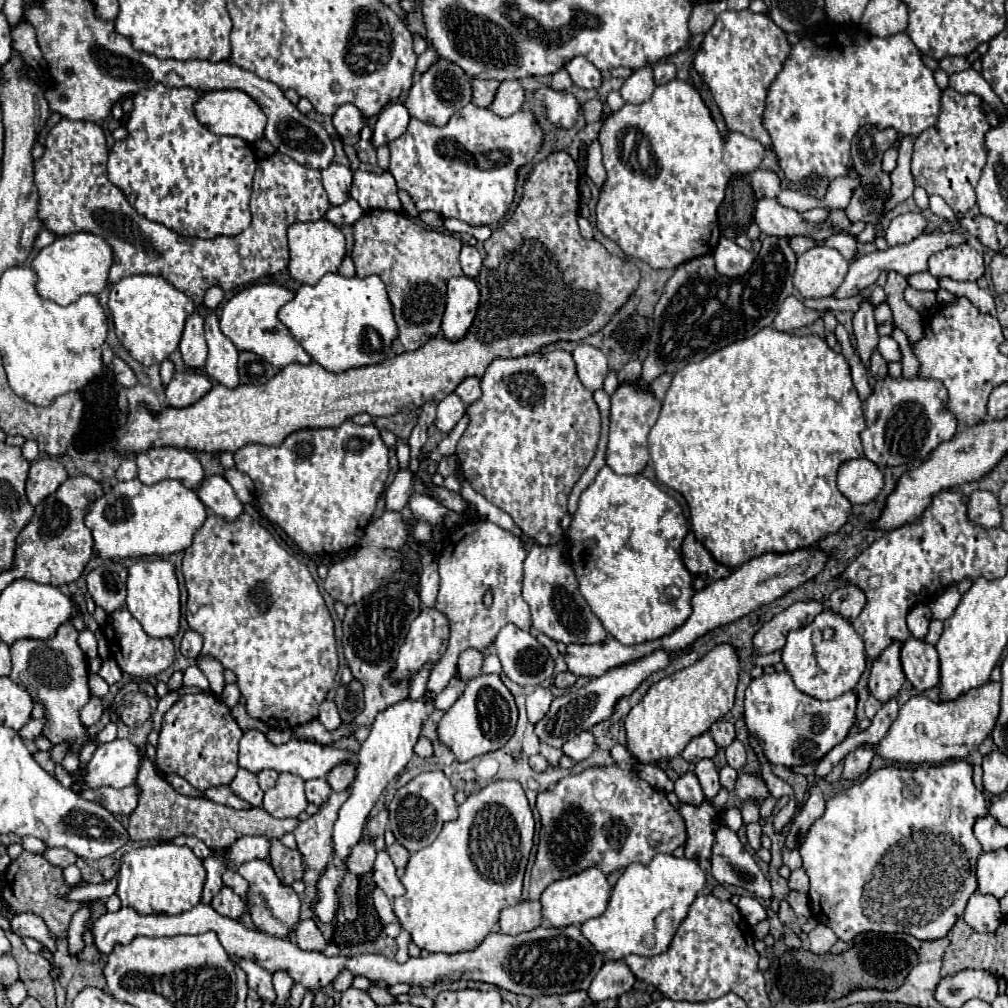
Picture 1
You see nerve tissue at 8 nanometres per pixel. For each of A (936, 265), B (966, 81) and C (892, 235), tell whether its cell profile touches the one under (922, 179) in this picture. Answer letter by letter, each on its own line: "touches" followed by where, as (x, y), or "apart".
A: apart
B: touches (965, 93)
C: apart

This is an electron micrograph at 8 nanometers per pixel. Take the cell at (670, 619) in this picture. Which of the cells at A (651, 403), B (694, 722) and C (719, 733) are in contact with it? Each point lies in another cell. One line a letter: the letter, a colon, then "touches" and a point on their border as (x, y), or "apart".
A: touches (621, 474)
B: apart
C: apart

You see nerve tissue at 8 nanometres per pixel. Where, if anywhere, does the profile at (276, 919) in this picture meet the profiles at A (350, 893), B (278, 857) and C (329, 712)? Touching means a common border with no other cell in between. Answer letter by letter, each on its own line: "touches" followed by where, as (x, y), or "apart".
A: apart
B: touches (277, 874)
C: apart

